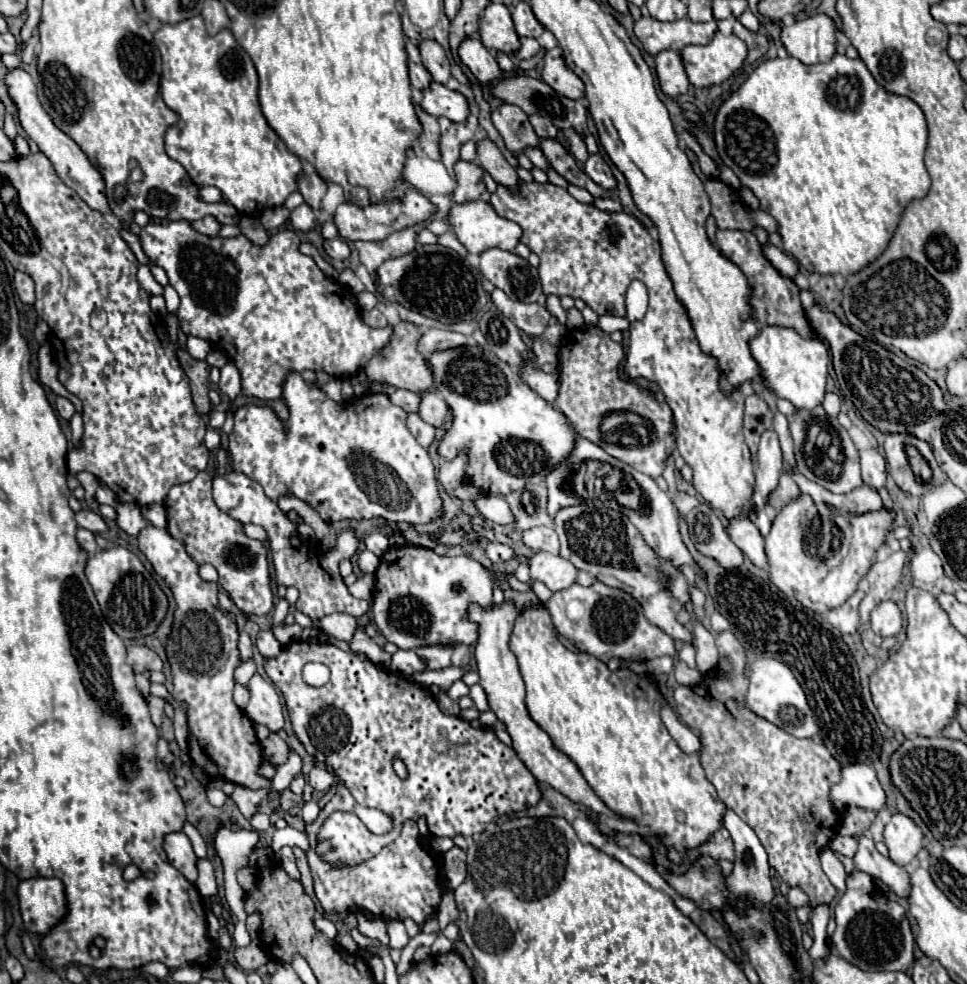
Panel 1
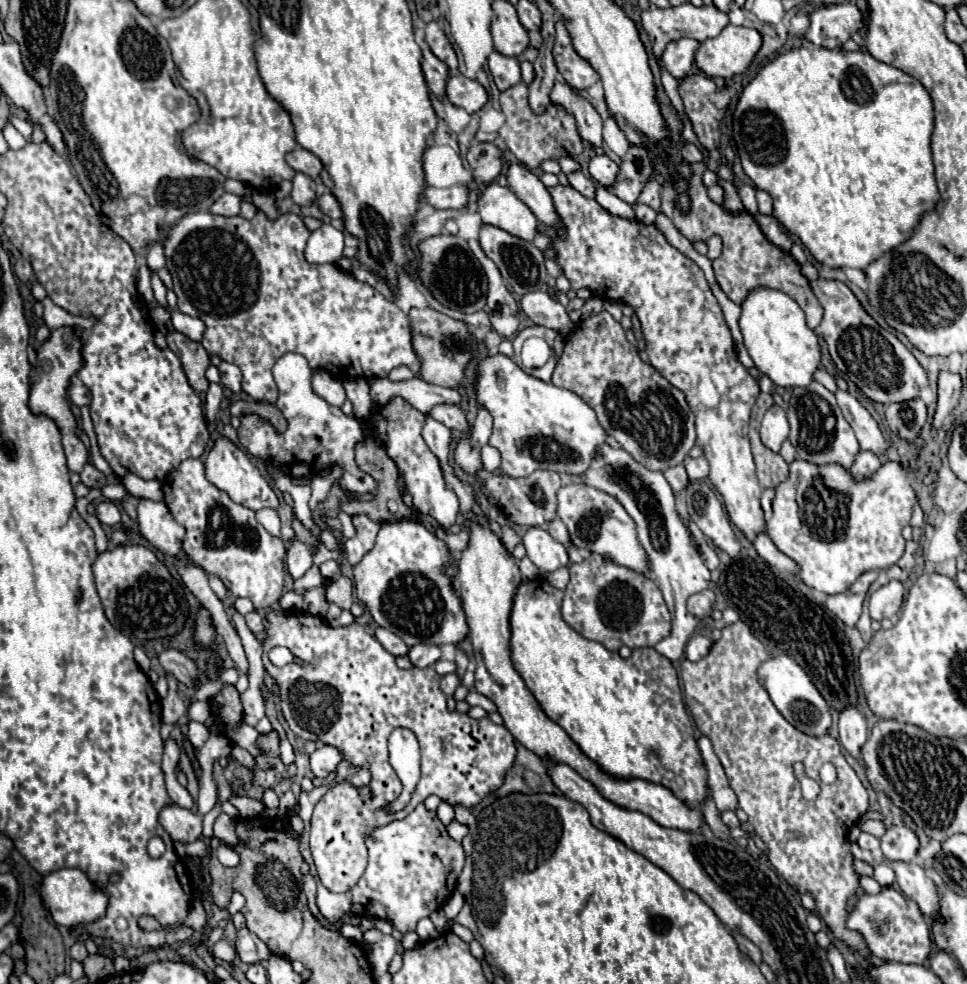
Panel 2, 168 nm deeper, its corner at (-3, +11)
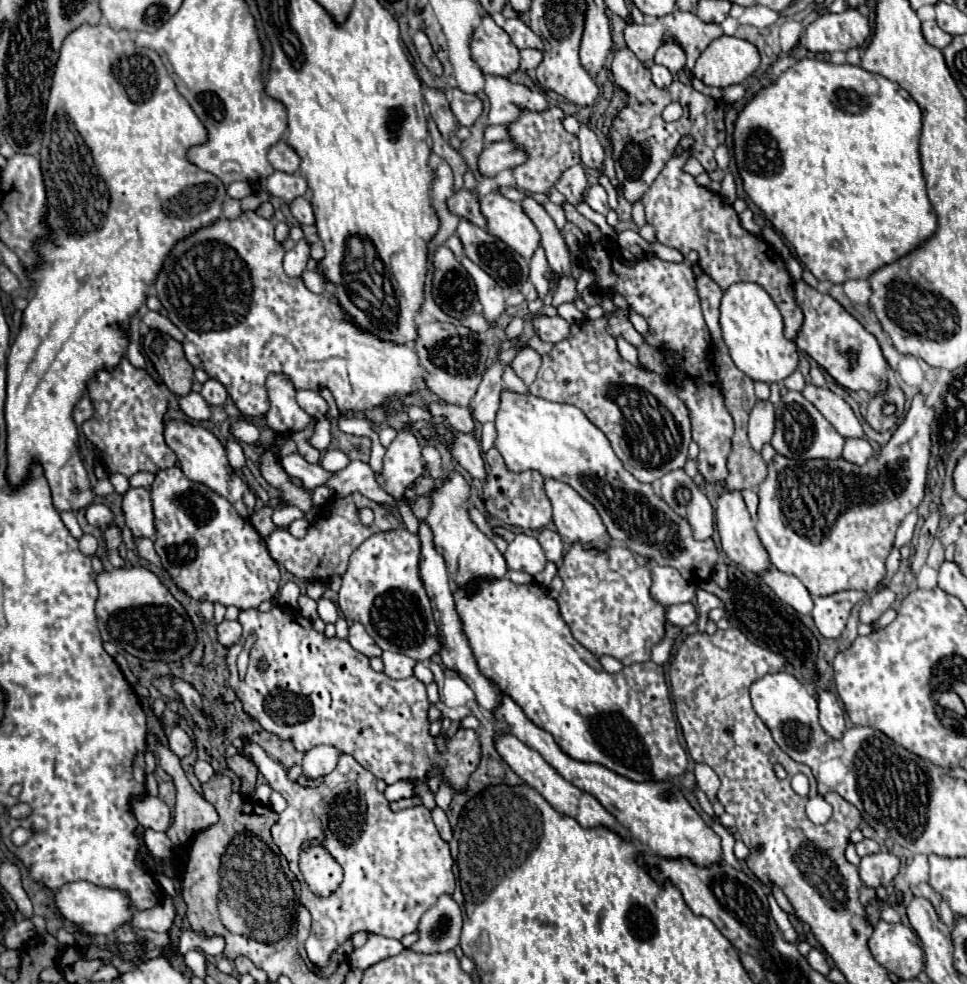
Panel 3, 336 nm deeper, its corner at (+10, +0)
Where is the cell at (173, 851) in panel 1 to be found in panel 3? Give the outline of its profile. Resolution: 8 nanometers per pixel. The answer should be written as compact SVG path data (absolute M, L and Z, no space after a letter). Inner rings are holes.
M145 795L143 799L137 799L131 803L133 815L139 821L139 825L143 827L151 827L155 831L167 831L169 829L169 807L153 795Z

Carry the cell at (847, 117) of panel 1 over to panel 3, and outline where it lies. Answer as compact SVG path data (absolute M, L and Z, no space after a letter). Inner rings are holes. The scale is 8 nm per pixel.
M801 59L791 69L787 69L773 85L761 89L739 113L735 131L733 131L733 149L739 167L739 175L743 179L747 195L755 201L755 205L765 213L769 223L779 229L779 233L793 245L799 261L819 279L819 281L833 281L845 283L849 279L867 279L877 269L895 263L897 259L905 257L921 243L925 243L937 229L935 211L927 199L925 179L921 171L919 159L919 137L921 137L921 111L919 105L911 99L911 95L897 83L869 73L859 65L833 65L827 61L817 59Z

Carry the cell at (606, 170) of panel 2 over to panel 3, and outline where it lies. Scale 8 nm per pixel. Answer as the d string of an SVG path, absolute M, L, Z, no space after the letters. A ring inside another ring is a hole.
M601 185L589 187L587 193L585 193L585 201L587 201L587 205L589 205L593 211L597 211L597 213L601 213L601 215L607 215L607 213L609 213L607 193L605 193L605 189L603 189Z

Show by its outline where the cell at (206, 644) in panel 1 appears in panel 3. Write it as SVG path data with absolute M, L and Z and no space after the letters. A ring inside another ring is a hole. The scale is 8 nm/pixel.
M129 487L127 493L123 495L123 513L125 513L127 525L135 537L155 535L149 489Z

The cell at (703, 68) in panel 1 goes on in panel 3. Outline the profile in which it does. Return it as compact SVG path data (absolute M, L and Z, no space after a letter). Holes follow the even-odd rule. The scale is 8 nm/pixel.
M723 35L701 53L693 67L693 77L711 87L729 87L743 83L757 71L759 63L761 57L753 43Z

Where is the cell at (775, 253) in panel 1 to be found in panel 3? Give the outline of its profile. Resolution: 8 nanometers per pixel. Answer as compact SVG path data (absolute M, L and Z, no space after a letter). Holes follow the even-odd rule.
M745 209L739 217L741 217L741 225L743 225L747 231L751 231L753 235L761 235L759 225L753 221L753 211L751 211L751 209Z

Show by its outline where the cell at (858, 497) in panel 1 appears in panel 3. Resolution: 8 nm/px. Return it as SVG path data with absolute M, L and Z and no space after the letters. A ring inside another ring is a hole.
M849 437L849 439L845 439L843 459L863 465L871 457L871 453L873 453L873 449L871 449L871 445L869 445L869 441L865 437L859 437L859 439Z

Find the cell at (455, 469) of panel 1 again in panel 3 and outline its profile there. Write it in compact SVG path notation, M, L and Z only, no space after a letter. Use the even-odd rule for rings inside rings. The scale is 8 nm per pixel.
M499 359L493 361L493 365L485 371L483 375L483 383L479 385L479 391L473 399L473 415L475 421L491 421L495 419L497 411L499 411L499 403L501 403L501 393L505 389L503 383L503 371L505 371L505 363L501 363Z

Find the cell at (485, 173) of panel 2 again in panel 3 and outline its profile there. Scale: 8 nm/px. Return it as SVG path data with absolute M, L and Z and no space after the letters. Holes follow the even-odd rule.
M511 139L489 143L479 157L479 171L485 177L495 177L505 169L513 169L527 161L523 147L515 145Z

